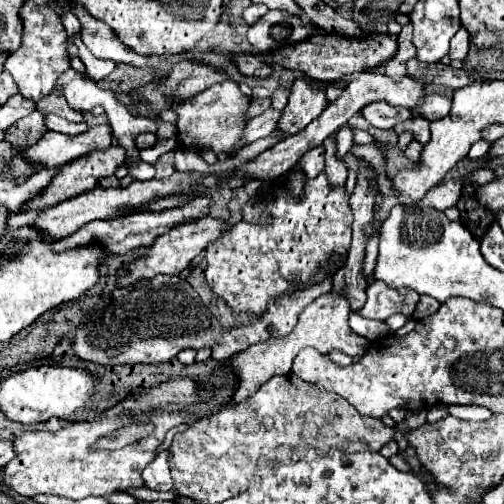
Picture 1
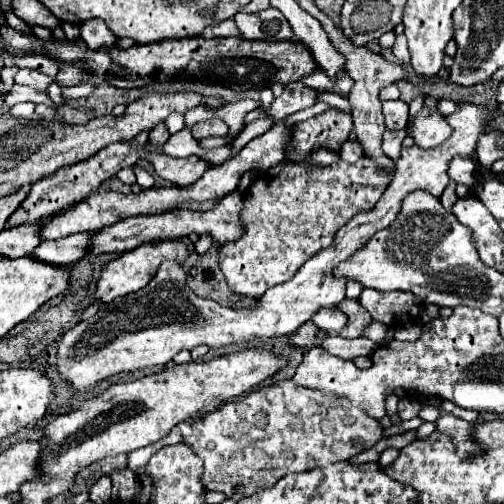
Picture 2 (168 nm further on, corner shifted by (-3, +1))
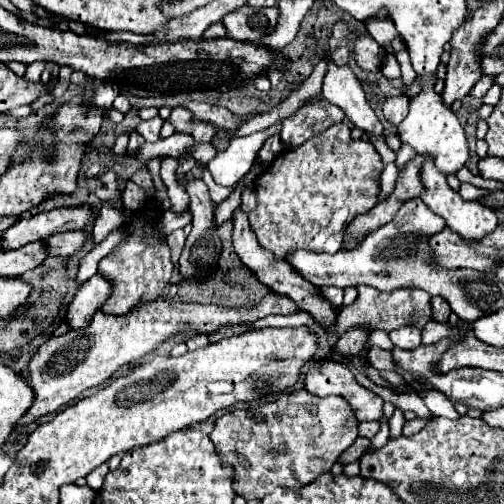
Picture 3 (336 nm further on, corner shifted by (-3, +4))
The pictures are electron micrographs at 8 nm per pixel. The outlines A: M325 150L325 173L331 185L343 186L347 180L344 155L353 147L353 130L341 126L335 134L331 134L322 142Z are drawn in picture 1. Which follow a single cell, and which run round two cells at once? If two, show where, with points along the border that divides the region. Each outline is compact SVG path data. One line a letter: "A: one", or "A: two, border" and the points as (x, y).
A: two, border (335, 134), (336, 154), (342, 159)

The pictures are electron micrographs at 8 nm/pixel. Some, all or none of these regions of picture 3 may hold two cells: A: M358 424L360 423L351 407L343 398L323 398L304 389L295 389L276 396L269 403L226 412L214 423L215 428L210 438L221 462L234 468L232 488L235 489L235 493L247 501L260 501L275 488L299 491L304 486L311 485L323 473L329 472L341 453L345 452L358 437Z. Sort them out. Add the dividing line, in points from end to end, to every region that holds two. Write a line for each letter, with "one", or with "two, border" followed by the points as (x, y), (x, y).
A: one

